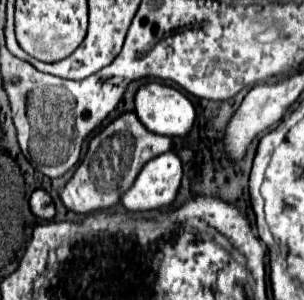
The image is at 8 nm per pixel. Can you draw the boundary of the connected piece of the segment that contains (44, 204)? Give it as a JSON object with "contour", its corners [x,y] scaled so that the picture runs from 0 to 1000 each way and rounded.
{"contour":[[[118,633],[99,660],[99,693],[105,707],[125,720],[125,727],[145,727],[145,733],[171,733],[184,700],[178,700],[178,673],[164,660],[164,647],[151,633]]]}

